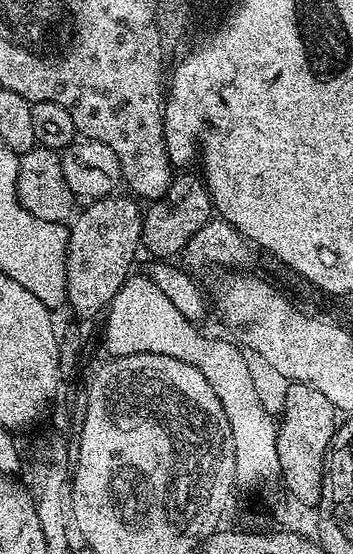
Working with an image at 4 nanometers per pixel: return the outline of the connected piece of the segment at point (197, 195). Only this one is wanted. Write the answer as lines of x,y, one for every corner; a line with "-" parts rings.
180,171
173,176
170,187
166,191
166,195
162,195
157,201
151,202
143,210
143,221
141,223
141,242
143,248
148,248
153,258
176,259
183,254
184,249
190,243
190,239
194,235
198,235
198,231
202,231
202,227
206,227
206,223
213,220
214,210
212,208
212,194
208,192
208,186
205,185
203,176
196,177
192,171

